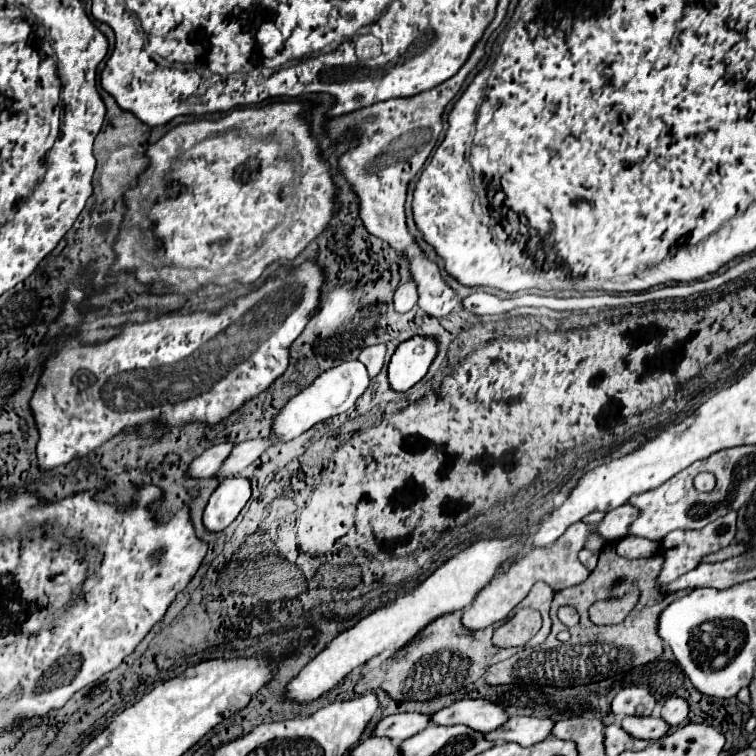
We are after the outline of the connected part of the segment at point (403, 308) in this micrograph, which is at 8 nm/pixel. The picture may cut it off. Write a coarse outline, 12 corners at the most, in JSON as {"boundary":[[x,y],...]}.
{"boundary":[[408,281],[394,293],[394,311],[406,313],[418,301],[416,283]]}

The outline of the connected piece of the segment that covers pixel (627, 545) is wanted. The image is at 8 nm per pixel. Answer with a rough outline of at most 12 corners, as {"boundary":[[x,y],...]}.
{"boundary":[[628,535],[616,548],[632,560],[658,553],[660,541]]}

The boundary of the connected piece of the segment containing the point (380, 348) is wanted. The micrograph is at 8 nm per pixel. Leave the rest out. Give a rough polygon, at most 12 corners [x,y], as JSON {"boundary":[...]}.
{"boundary":[[386,345],[362,349],[358,361],[370,377],[382,371]]}

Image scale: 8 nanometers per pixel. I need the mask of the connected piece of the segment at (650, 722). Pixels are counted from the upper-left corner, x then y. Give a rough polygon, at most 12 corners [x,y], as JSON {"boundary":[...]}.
{"boundary":[[624,717],[636,739],[658,741],[670,731],[660,717]]}

